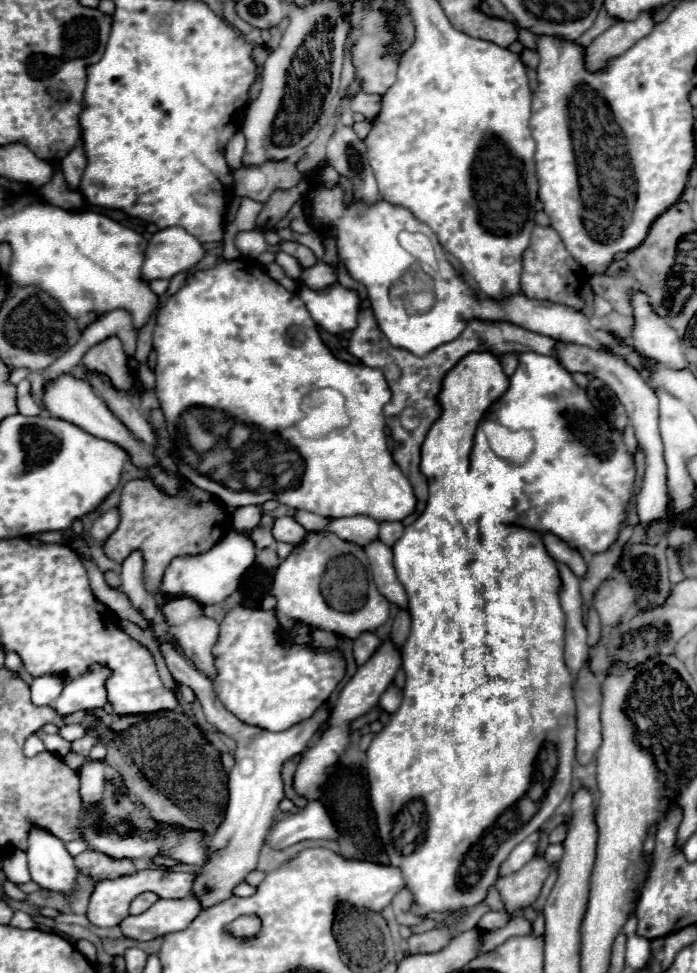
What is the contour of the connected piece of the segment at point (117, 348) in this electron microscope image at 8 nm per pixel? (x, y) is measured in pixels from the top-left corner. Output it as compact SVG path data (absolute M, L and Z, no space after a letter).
M110 336L84 354L82 366L88 374L102 374L112 382L114 388L128 392L136 384L136 376L128 360L130 358L126 356L122 342L116 336Z

